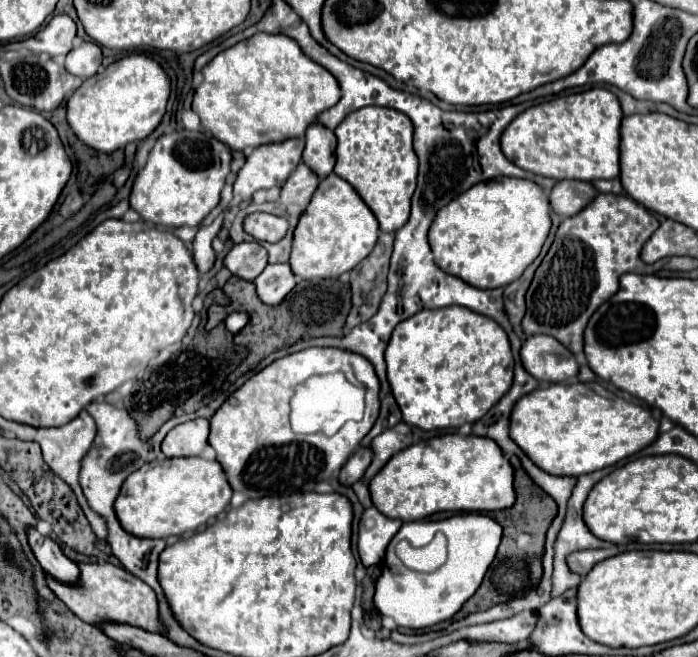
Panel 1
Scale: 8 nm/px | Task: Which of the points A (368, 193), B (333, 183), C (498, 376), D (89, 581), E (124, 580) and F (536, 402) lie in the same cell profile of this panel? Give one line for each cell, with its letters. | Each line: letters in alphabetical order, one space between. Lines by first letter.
A
B
C
D E
F

